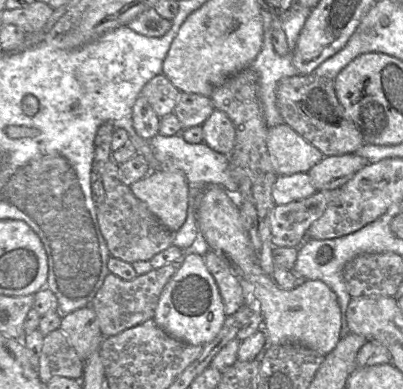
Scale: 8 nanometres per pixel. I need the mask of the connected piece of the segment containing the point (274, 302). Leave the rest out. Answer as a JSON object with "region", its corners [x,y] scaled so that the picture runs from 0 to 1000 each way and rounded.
{"region":[[[658,702],[623,707],[628,781],[653,820],[660,856],[660,900],[670,887],[734,882],[804,915],[819,907],[844,874],[846,792],[836,758],[794,720],[759,720],[722,746],[690,738]]]}

